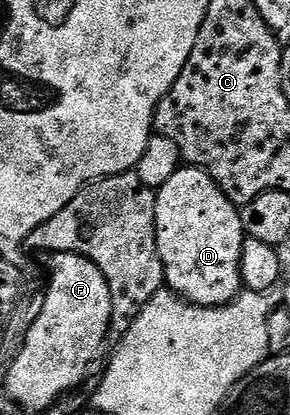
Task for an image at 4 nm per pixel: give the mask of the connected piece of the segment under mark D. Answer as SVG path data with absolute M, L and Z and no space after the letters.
M180 167L177 175L157 190L155 195L155 234L157 251L163 264L163 280L166 288L178 293L180 298L192 305L214 307L228 305L243 289L241 279L241 247L243 246L243 224L239 209L222 193L208 173L194 167Z

